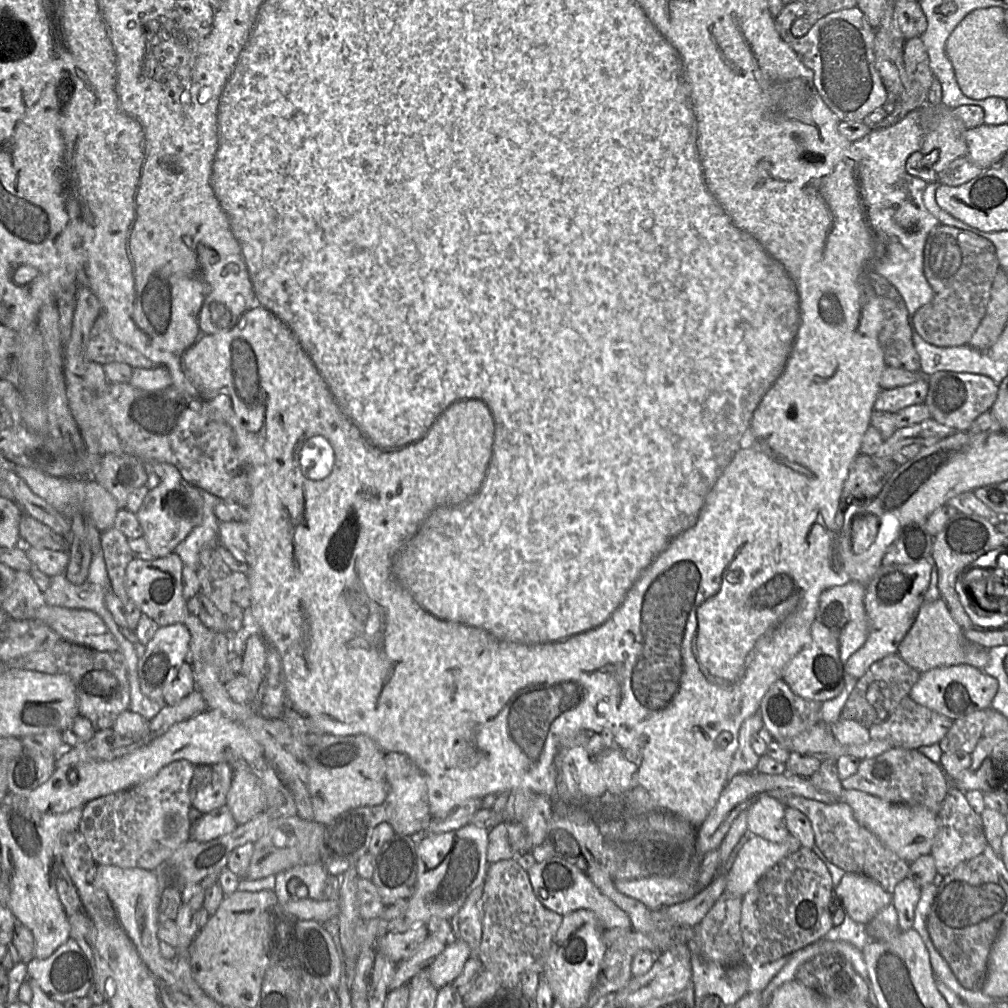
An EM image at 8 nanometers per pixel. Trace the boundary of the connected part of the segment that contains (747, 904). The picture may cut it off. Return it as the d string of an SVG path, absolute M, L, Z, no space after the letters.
M801 847L781 859L743 897L744 963L748 967L768 964L822 939L834 927L830 914L833 896L831 875L811 849Z

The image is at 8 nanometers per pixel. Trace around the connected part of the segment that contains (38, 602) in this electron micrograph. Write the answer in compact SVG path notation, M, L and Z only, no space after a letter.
M16 571L11 595L3 602L2 609L15 620L34 619L38 608L45 605L43 592L26 571Z

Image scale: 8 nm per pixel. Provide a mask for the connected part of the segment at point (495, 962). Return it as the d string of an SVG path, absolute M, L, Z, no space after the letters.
M515 859L500 860L496 863L489 864L486 879L484 882L483 902L484 902L484 911L483 911L483 918L482 918L482 939L481 939L480 947L479 947L476 957L480 959L480 961L483 963L486 969L492 971L495 975L497 975L500 978L502 988L507 988L519 994L521 975L523 972L534 971L538 973L540 976L542 975L547 958L548 958L550 945L562 922L563 916L547 909L538 900L538 898L536 897L533 891L533 887L531 885L528 872L523 867L521 867Z

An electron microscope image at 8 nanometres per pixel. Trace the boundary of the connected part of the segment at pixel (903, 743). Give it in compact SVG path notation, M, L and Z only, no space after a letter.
M905 697L882 723L869 729L869 736L872 740L888 741L893 748L918 749L939 743L952 724L953 720L948 717L916 703L910 697Z

